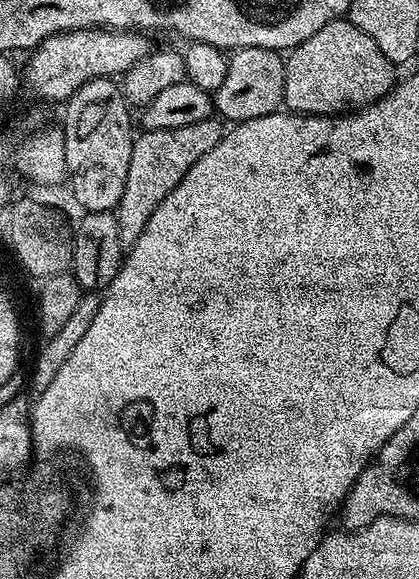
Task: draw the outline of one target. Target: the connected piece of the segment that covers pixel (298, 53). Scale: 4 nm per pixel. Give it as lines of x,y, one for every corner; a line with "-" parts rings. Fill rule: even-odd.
341,17
322,25
314,37
306,37
306,41
287,52
284,61
284,101
283,106
297,115
347,115
355,113
376,103
383,95
387,95
398,82
397,68
388,60
386,53
362,33
347,18

